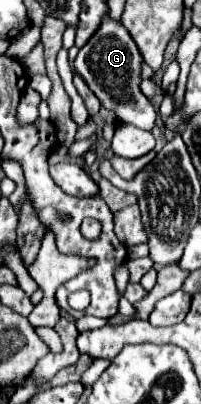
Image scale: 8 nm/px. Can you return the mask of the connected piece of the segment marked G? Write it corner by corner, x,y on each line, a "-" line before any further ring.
111,16
105,18
97,34
79,50
79,56
75,58
75,72
81,74
81,78
87,82
87,86
97,94
101,104
107,110
113,110
121,122
129,122
141,130
153,130
155,126
155,108
153,104
143,96
139,84
139,72
141,72
141,54
137,50
137,44
125,30
121,22
111,20

